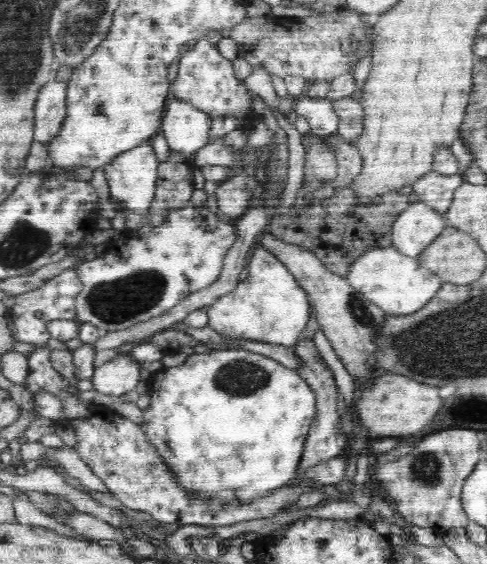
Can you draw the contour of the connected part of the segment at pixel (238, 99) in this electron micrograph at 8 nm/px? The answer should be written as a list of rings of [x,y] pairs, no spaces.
[[[202,38],[187,47],[179,60],[179,74],[173,85],[170,85],[171,92],[176,98],[201,108],[213,120],[219,116],[233,114],[237,118],[243,118],[244,127],[249,128],[257,118],[261,118],[253,111],[252,93],[245,86],[245,81],[236,79],[233,64],[221,57],[217,51],[217,45],[209,43],[207,38]]]

